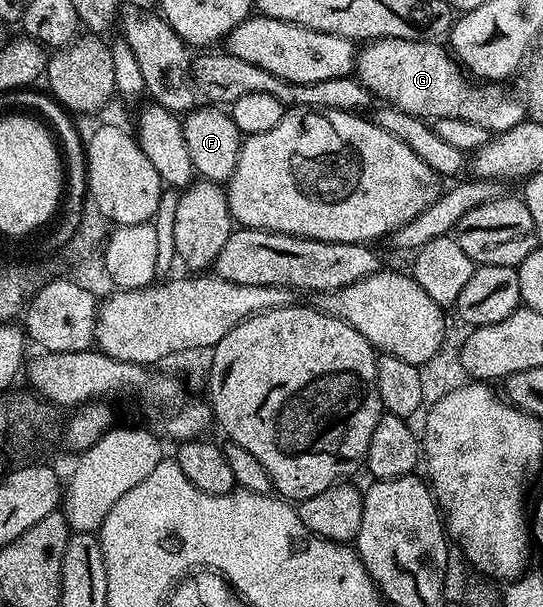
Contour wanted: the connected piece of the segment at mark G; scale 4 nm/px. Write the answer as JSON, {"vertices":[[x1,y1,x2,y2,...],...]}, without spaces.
{"vertices":[[380,38,371,40,356,56,356,78,363,84,371,97,384,100,389,107,421,118,464,118,464,122,476,122,492,134,512,130,512,126,527,119,525,99,505,96,498,86,479,86,468,79,461,64,441,43,433,40,405,40,404,38]]}

